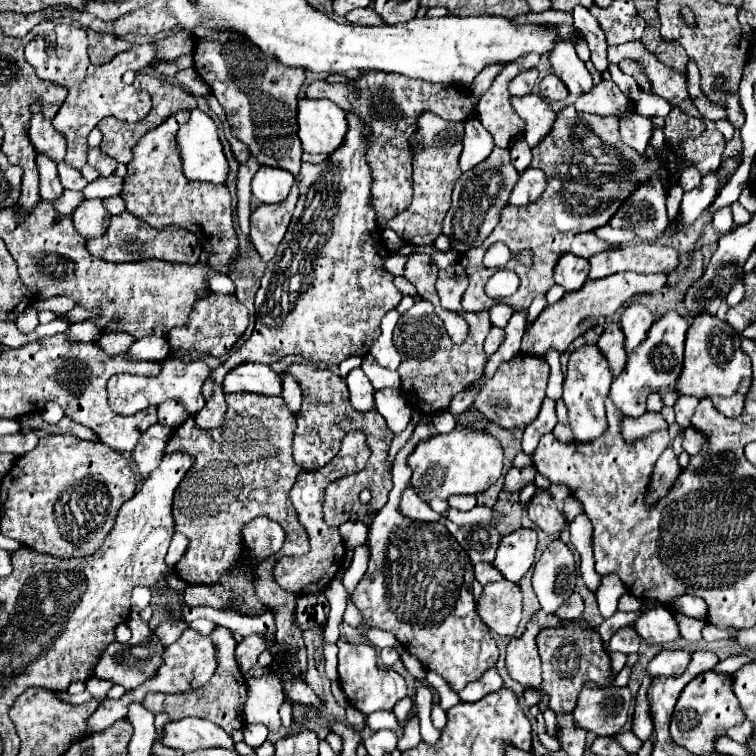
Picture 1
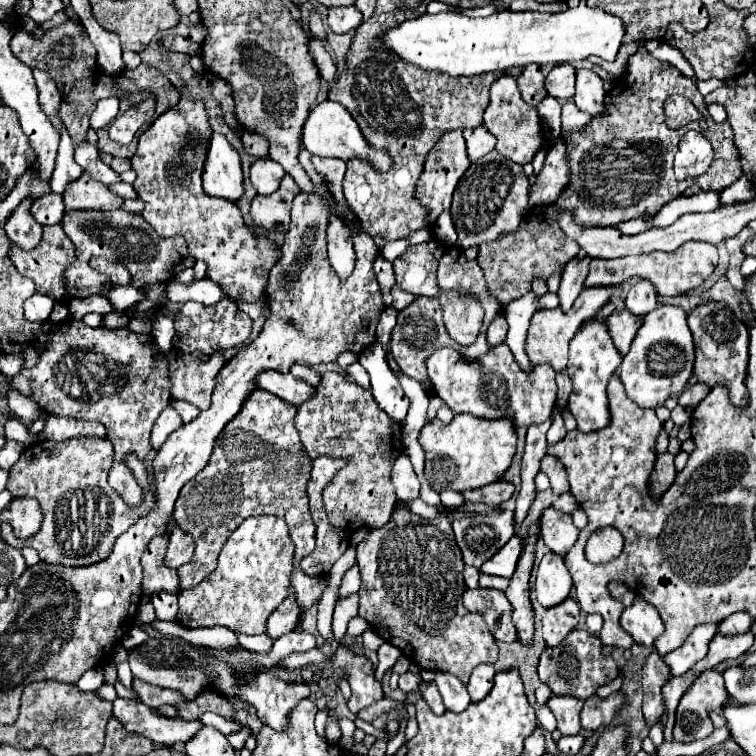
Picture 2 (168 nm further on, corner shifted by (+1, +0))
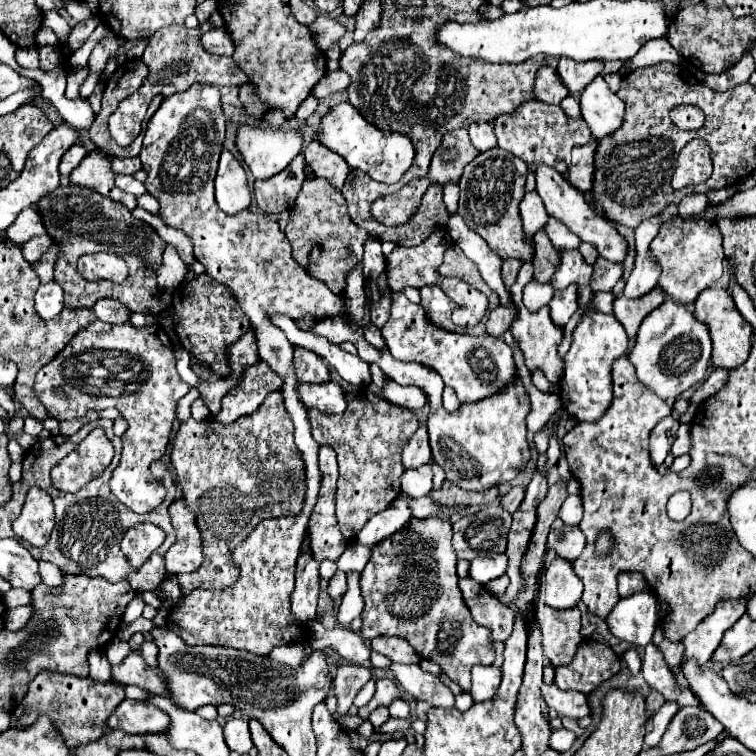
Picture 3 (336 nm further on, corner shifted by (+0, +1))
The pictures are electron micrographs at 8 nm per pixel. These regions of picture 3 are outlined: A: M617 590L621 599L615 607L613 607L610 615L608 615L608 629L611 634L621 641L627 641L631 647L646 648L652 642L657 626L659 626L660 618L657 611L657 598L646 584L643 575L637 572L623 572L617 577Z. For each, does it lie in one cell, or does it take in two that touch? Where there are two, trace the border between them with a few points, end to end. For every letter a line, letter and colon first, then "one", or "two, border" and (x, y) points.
A: two, border (648, 590), (639, 590), (621, 598)

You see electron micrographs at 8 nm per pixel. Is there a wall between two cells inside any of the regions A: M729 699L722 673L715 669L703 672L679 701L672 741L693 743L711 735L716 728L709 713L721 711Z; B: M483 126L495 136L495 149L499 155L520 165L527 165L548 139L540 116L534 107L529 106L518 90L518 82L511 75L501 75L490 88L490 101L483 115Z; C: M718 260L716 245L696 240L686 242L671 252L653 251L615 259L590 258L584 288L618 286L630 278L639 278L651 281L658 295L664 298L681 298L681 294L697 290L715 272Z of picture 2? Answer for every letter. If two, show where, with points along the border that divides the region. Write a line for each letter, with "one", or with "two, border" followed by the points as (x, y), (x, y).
A: one
B: one
C: one

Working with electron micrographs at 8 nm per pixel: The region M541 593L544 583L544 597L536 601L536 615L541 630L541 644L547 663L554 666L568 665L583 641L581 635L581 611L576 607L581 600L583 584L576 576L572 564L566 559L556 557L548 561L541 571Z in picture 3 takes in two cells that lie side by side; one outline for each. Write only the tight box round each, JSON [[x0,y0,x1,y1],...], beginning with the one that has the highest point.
[[540,557,583,609],[535,600,583,668]]

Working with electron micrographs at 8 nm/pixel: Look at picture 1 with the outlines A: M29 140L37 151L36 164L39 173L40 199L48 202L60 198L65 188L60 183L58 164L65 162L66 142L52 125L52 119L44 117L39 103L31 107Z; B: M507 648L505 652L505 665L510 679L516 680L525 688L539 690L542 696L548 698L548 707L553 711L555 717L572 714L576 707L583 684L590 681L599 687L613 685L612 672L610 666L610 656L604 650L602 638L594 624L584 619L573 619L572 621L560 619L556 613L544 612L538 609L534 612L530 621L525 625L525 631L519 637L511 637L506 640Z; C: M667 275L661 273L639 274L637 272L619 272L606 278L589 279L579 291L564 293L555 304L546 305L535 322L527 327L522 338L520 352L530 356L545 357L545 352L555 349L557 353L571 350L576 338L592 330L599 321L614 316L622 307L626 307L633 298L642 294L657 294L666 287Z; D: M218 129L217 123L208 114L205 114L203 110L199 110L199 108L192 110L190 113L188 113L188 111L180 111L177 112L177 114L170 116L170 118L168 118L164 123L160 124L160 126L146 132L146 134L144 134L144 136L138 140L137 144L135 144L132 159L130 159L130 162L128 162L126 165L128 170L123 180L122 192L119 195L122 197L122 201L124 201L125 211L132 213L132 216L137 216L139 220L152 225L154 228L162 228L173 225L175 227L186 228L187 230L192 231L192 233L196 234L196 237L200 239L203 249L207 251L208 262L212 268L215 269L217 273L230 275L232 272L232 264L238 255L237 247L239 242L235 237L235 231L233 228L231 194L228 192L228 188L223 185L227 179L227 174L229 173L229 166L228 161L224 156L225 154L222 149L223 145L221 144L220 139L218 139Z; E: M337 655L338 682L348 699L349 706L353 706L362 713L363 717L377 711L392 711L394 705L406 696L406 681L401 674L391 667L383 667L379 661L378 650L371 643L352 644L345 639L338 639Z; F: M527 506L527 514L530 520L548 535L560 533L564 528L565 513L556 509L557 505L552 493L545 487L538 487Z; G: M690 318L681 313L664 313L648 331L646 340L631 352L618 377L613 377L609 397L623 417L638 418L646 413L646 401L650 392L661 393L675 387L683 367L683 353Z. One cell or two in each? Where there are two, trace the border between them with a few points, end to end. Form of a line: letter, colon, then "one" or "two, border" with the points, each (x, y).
A: two, border (37, 153), (43, 152), (57, 165)
B: two, border (593, 628), (571, 625), (546, 626), (535, 636), (534, 641), (541, 664), (539, 689)
C: one
D: two, border (190, 113), (175, 135), (176, 150), (183, 173), (189, 179), (222, 185)
E: one
F: one
G: one

